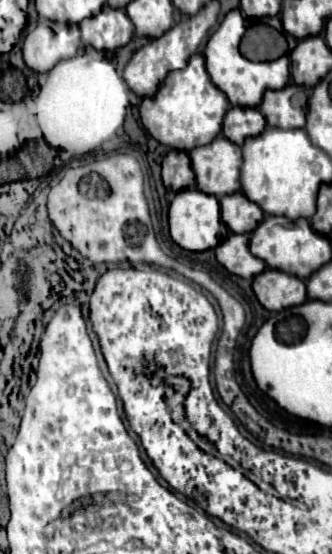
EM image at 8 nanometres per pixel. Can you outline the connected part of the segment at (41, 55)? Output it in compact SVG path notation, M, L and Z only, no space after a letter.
M40 22L22 46L24 62L36 74L52 70L60 60L76 56L80 46L80 30L76 24L56 26L54 22Z

